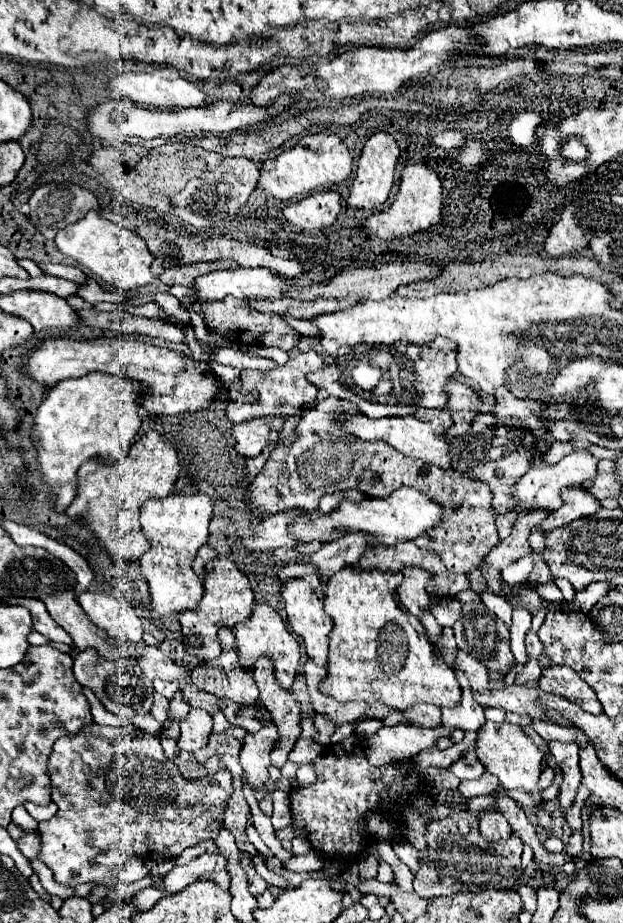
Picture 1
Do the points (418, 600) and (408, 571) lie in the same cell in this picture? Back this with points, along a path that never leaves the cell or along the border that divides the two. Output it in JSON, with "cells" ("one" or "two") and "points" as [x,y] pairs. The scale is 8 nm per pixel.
{"cells":"one","points":[[418,583]]}

